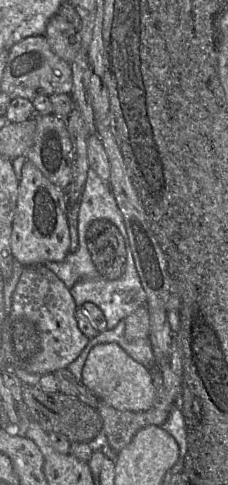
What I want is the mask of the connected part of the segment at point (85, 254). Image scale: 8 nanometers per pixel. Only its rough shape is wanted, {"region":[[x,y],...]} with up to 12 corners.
{"region":[[86,239],[61,262],[45,265],[70,289],[99,277]]}

